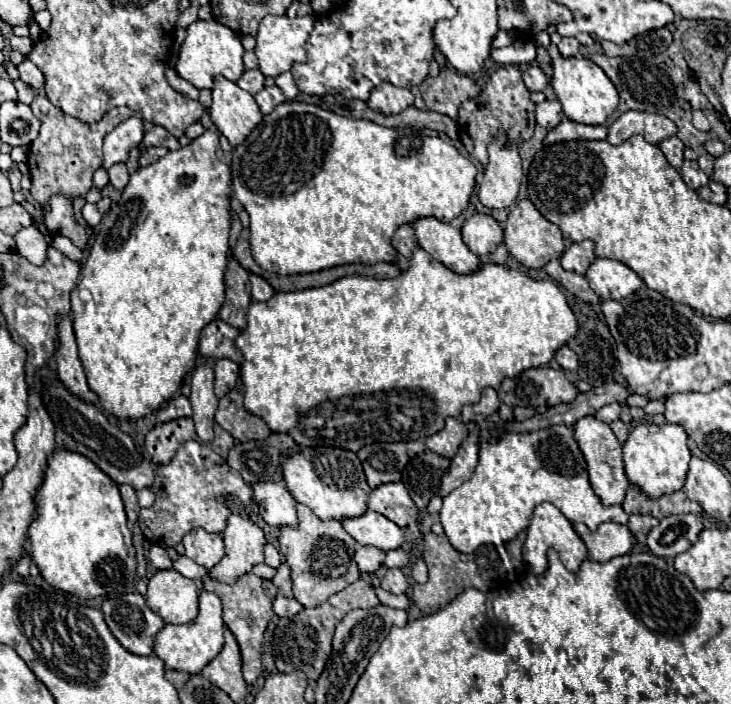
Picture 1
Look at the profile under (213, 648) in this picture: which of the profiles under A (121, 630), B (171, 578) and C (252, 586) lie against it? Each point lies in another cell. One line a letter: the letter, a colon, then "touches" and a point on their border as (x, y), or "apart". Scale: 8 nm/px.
A: touches (154, 639)
B: touches (191, 620)
C: touches (220, 602)

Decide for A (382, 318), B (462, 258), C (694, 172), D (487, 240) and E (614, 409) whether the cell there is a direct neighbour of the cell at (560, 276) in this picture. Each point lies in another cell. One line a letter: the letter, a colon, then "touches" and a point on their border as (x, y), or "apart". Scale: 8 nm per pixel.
A: touches (556, 283)
B: apart
C: apart
D: apart
E: apart

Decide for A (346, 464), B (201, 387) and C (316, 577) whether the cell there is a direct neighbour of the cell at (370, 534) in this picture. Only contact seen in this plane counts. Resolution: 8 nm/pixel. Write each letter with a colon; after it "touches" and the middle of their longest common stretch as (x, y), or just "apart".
A: touches (355, 517)
B: apart
C: touches (349, 534)

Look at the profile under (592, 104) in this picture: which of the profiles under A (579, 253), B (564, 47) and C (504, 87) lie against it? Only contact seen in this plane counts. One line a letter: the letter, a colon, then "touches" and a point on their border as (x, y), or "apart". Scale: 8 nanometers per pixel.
A: apart
B: touches (562, 55)
C: apart

